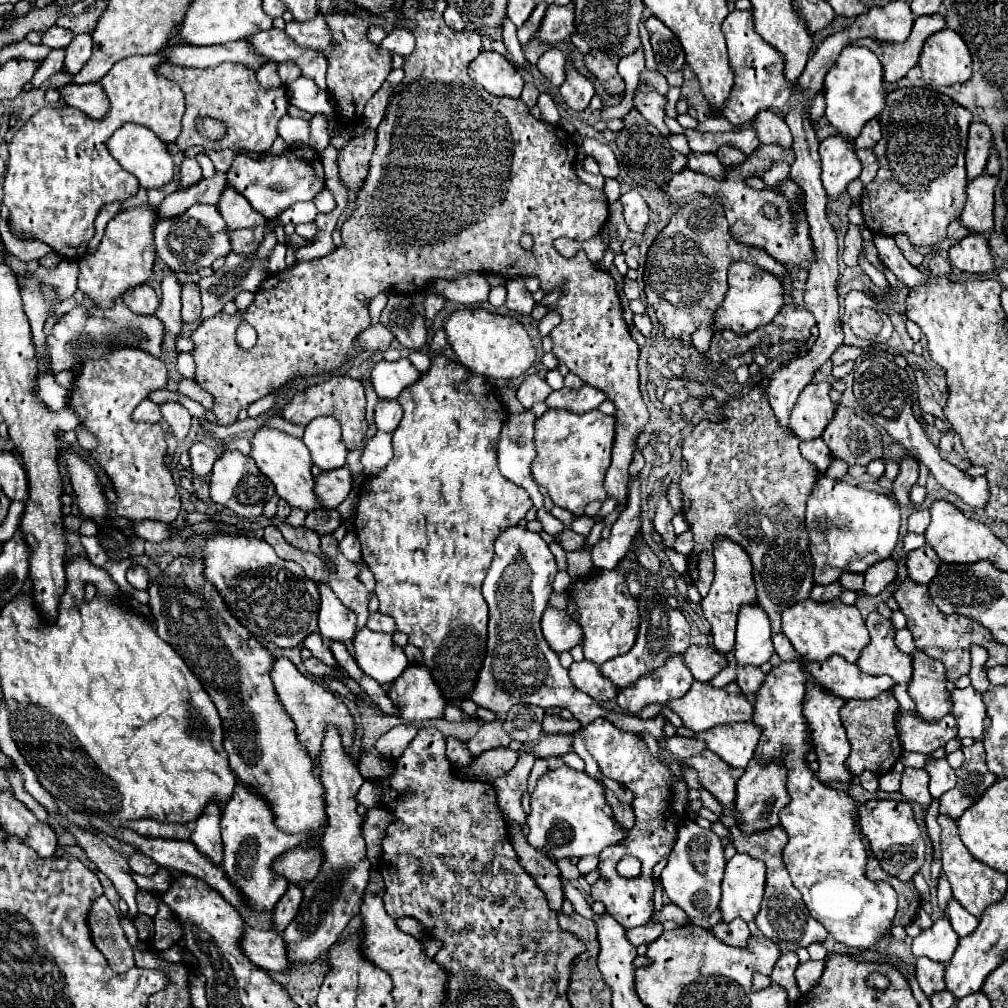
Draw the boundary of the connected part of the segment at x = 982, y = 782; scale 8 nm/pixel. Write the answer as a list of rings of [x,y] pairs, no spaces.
[[[975,741],[971,747],[963,747],[965,753],[965,761],[963,765],[955,771],[957,773],[957,785],[941,795],[941,805],[939,805],[939,813],[941,815],[949,815],[951,819],[959,819],[961,813],[971,807],[979,795],[985,793],[987,787],[991,787],[997,777],[987,769],[985,763],[985,751],[983,751],[983,743]]]

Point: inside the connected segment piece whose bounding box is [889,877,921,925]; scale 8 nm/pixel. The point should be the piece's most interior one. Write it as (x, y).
(909, 901)

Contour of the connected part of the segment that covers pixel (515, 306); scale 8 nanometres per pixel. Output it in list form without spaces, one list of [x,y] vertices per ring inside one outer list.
[[[515,277],[507,281],[507,301],[505,301],[509,311],[515,311],[519,315],[531,315],[535,307],[533,295],[525,287],[525,279]]]

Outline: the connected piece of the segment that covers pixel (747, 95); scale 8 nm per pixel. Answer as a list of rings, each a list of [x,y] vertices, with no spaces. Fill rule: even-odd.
[[[733,11],[723,21],[723,33],[727,39],[729,49],[729,65],[735,75],[733,91],[723,105],[723,109],[713,111],[713,115],[727,119],[731,125],[747,125],[755,119],[757,113],[773,109],[773,111],[787,111],[791,107],[793,87],[783,77],[783,55],[771,49],[771,45],[763,43],[759,33],[753,27],[751,11]]]

